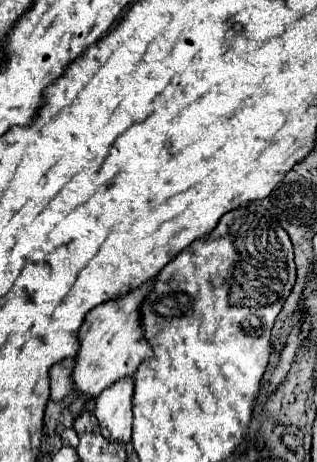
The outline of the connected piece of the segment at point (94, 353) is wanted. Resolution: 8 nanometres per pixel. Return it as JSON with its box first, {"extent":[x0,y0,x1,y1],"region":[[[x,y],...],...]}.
{"extent":[74,279,154,399],"region":[[[154,279],[138,285],[136,289],[130,289],[122,297],[100,303],[98,307],[94,307],[94,311],[86,315],[84,325],[80,327],[82,347],[76,355],[76,365],[74,365],[74,389],[78,393],[90,399],[98,397],[108,385],[116,383],[126,375],[132,375],[138,369],[138,365],[152,355],[152,347],[144,337],[142,313],[140,313],[142,299],[146,299],[152,287],[154,287]]]}

